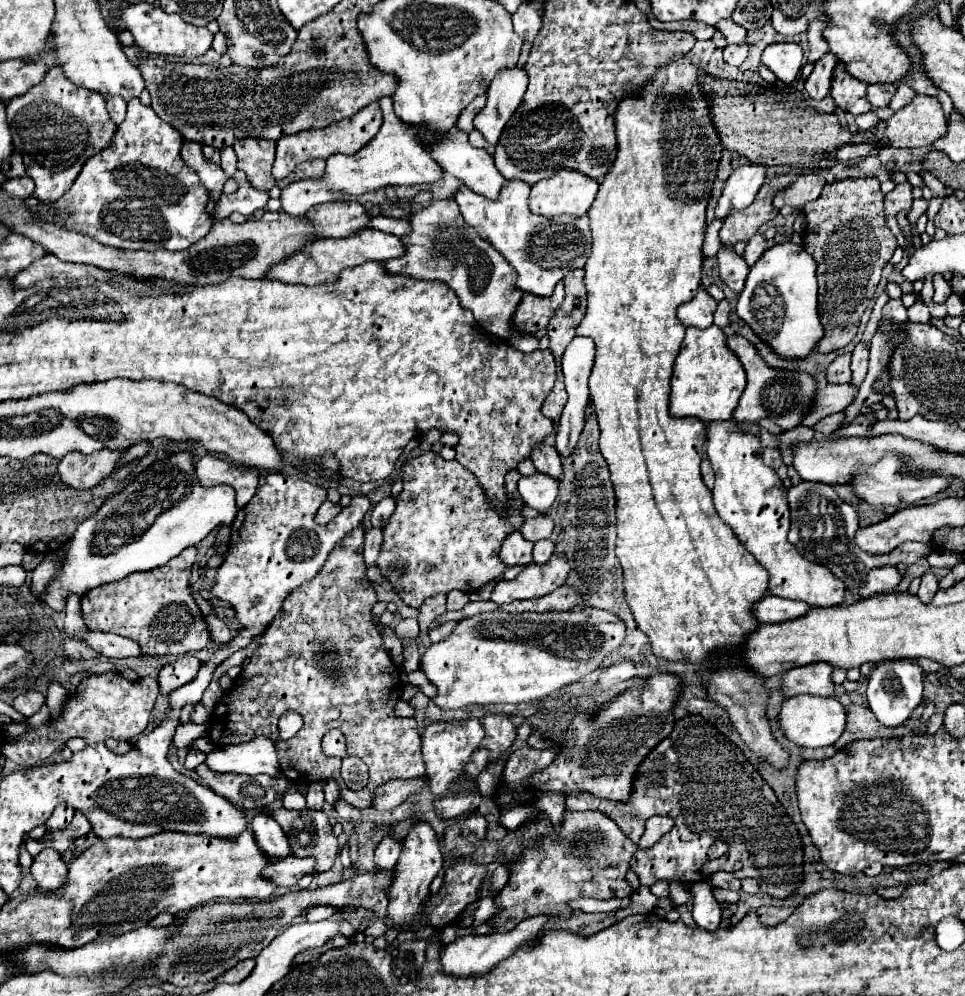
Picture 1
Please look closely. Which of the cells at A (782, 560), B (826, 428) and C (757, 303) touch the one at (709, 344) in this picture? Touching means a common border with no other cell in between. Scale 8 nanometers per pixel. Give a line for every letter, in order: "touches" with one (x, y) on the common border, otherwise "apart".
A: touches (718, 420)
B: apart
C: apart

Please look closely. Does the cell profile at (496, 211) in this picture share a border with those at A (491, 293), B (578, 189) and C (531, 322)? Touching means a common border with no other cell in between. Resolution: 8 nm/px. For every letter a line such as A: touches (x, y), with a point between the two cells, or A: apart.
A: touches (489, 243)
B: touches (547, 216)
C: touches (543, 296)

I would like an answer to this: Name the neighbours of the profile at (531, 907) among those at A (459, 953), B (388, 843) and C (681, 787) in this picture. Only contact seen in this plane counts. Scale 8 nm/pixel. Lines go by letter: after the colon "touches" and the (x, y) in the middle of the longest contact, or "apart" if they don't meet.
A: touches (524, 919)
B: apart
C: touches (607, 817)

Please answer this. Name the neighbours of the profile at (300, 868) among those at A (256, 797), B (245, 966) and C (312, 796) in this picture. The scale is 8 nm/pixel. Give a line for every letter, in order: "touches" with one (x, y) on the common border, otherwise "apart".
A: apart
B: apart
C: apart

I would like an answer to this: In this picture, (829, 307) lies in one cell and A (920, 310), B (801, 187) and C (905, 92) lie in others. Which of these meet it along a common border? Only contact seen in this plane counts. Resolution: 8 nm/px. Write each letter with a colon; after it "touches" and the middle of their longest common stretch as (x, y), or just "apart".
A: apart
B: touches (817, 198)
C: apart

